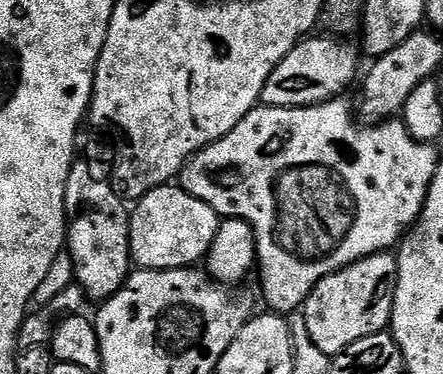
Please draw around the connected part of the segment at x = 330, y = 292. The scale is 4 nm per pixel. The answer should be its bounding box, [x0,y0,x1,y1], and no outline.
[304,252,398,358]

